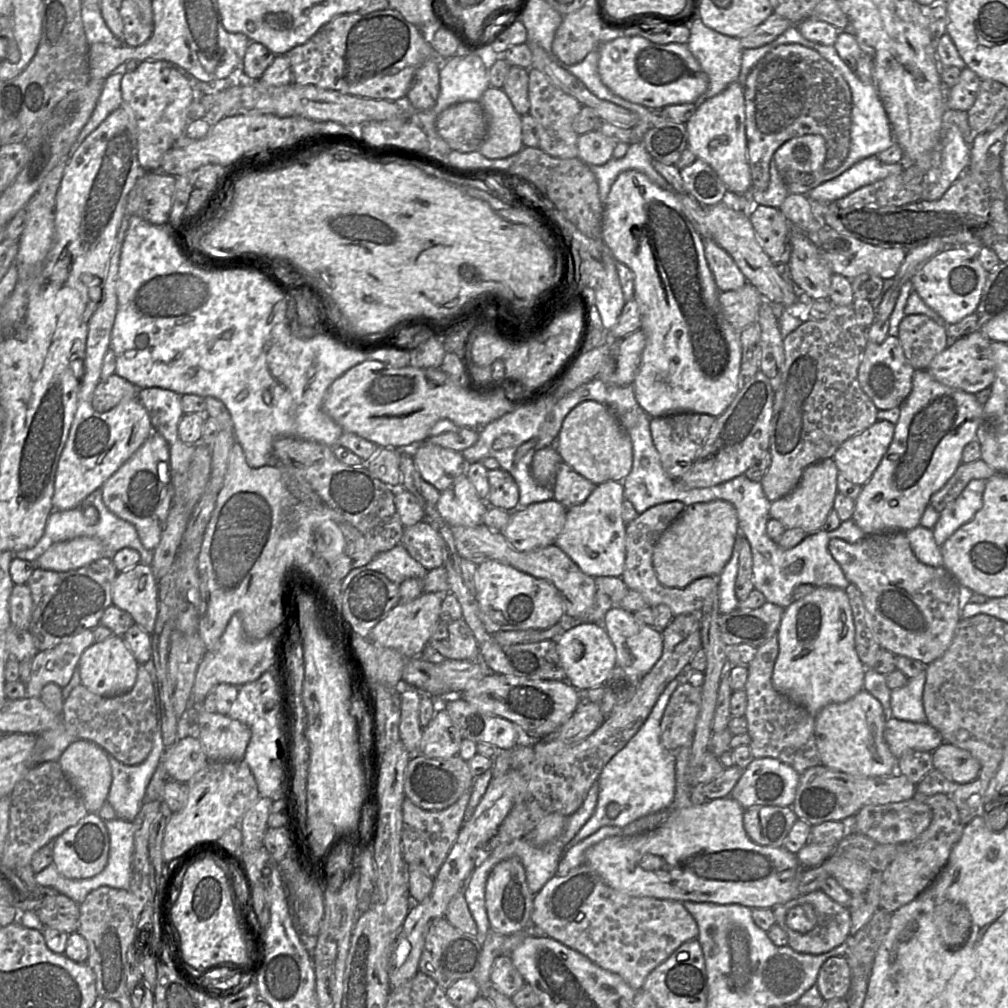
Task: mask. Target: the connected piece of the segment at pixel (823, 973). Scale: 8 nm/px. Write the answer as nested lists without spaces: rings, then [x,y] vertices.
[[[831,957],[820,967],[816,987],[824,1000],[843,999],[848,996],[851,970],[842,957]]]

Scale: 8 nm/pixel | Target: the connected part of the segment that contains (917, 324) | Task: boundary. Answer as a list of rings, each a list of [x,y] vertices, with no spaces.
[[[923,314],[905,315],[899,324],[897,337],[901,342],[906,359],[916,370],[927,369],[932,359],[947,347],[946,328]]]

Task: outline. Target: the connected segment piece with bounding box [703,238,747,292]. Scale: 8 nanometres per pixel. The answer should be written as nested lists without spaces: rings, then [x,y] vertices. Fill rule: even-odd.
[[[703,239],[705,257],[721,292],[737,290],[747,282],[733,258],[713,239]]]

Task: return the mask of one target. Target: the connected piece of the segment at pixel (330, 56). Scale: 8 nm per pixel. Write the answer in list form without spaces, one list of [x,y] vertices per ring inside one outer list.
[[[391,8],[367,15],[358,12],[339,15],[324,25],[307,42],[294,47],[285,55],[291,62],[292,82],[297,85],[314,85],[343,94],[394,101],[406,110],[414,110],[406,95],[413,84],[417,70],[428,60],[439,59],[439,55],[426,41],[421,30]]]

